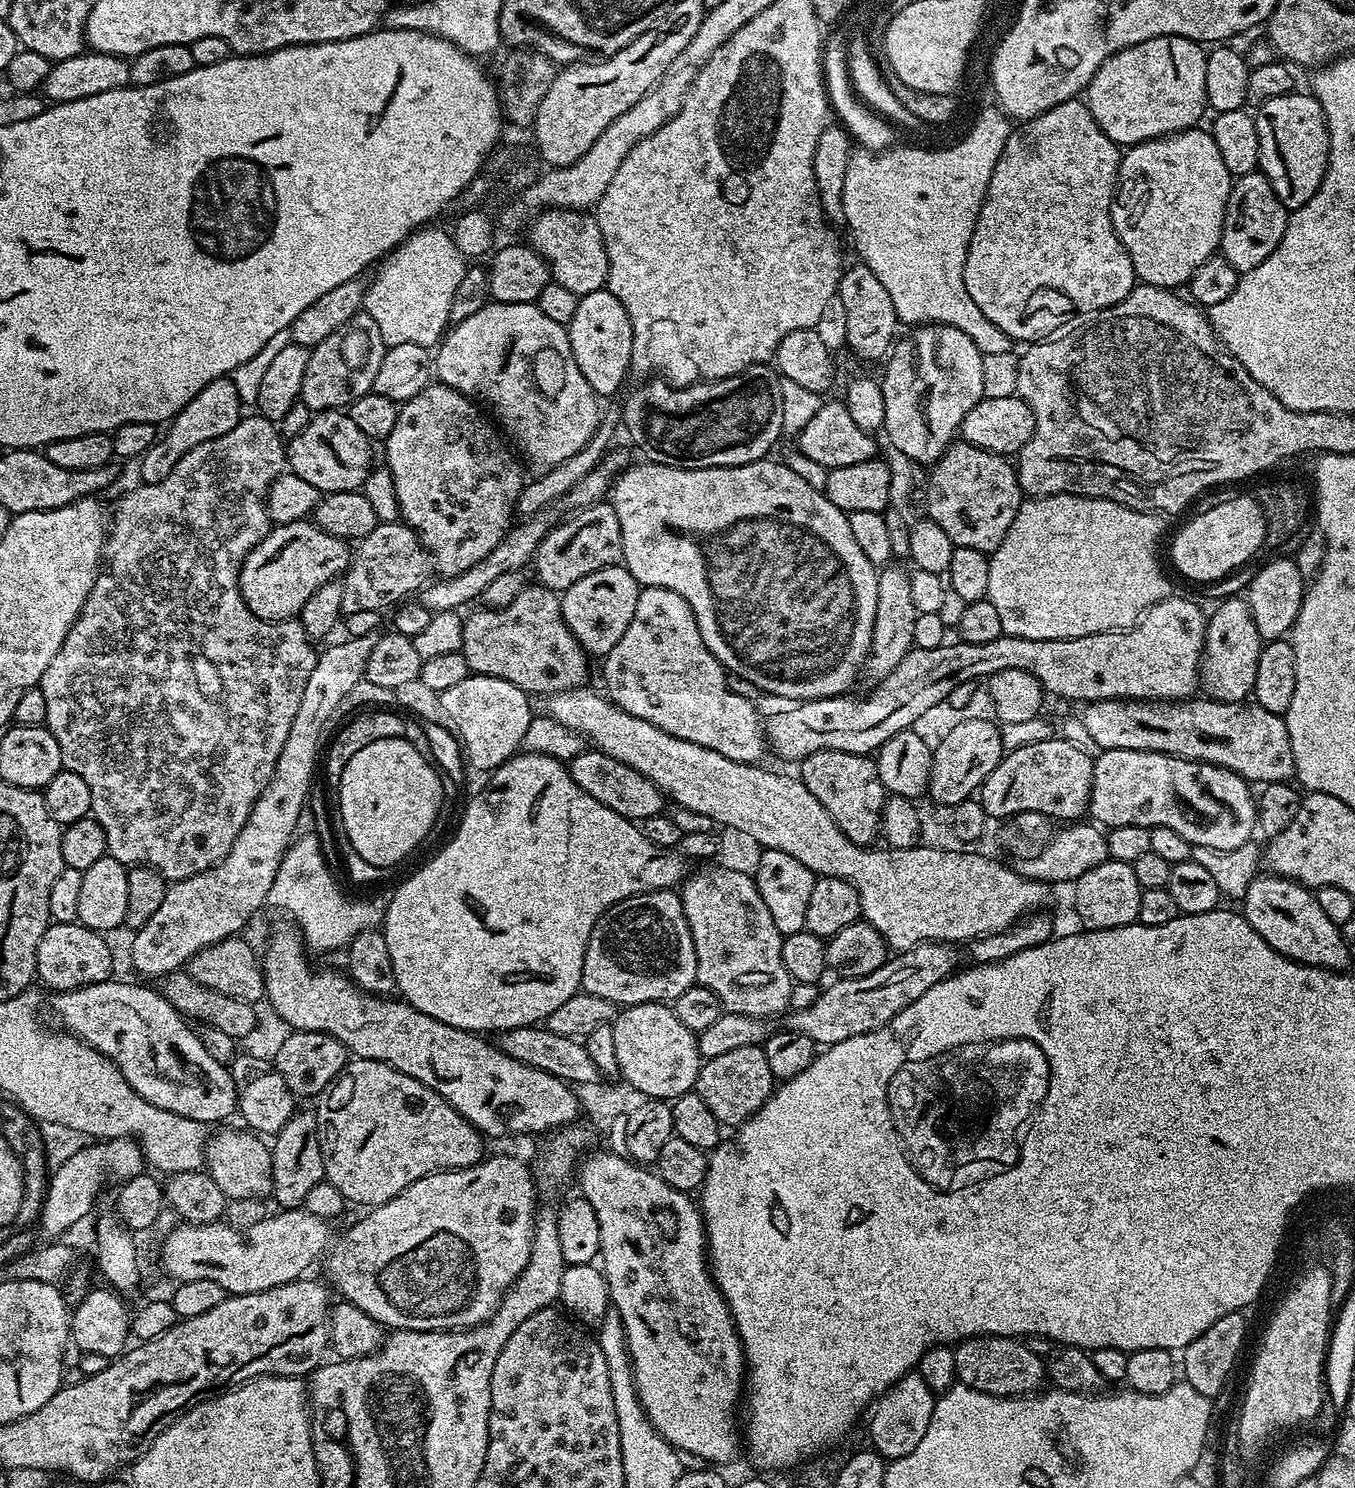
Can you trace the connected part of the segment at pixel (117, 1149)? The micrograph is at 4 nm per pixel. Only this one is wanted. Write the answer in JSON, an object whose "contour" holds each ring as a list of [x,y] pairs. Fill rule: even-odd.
{"contour":[[[100,1140],[88,1142],[85,1148],[77,1150],[73,1156],[68,1156],[60,1165],[55,1165],[54,1171],[48,1178],[48,1193],[40,1211],[38,1229],[48,1242],[61,1239],[63,1232],[68,1232],[83,1216],[93,1215],[92,1207],[100,1196],[100,1191],[107,1186],[108,1180],[125,1182],[143,1173],[146,1168],[144,1152],[137,1141]]]}

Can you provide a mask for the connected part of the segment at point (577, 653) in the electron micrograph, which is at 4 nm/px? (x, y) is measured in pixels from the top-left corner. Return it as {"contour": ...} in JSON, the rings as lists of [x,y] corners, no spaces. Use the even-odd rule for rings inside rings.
{"contour":[[[539,582],[533,585],[526,586],[510,606],[481,607],[465,619],[462,653],[469,669],[478,676],[506,678],[529,694],[583,688],[589,683],[590,657],[562,618],[560,596]]]}

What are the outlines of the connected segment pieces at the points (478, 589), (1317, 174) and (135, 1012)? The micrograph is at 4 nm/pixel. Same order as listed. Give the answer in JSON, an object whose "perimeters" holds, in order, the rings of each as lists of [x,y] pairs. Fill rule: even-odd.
{"perimeters":[[[[545,510],[515,523],[502,542],[494,550],[490,550],[490,554],[486,554],[486,558],[482,558],[482,562],[478,562],[470,570],[464,570],[457,576],[436,578],[425,584],[418,593],[418,603],[430,613],[435,613],[457,611],[463,609],[463,604],[468,604],[471,600],[479,601],[482,590],[486,590],[486,586],[490,586],[490,582],[495,582],[500,574],[519,572],[526,568],[527,563],[529,565],[535,559],[538,546],[555,523],[556,518],[553,518],[551,514],[551,511]]],[[[1293,90],[1282,98],[1270,98],[1261,108],[1255,109],[1256,129],[1258,130],[1258,146],[1260,147],[1259,171],[1270,182],[1274,194],[1289,210],[1300,208],[1320,189],[1322,178],[1328,165],[1328,120],[1324,117],[1322,106],[1316,97],[1307,91]]],[[[119,978],[98,982],[90,986],[75,988],[69,992],[57,992],[51,997],[52,1012],[63,1031],[85,1040],[94,1050],[110,1058],[118,1066],[122,1078],[146,1102],[158,1106],[167,1112],[202,1122],[206,1126],[216,1126],[227,1116],[236,1116],[238,1112],[238,1093],[236,1079],[233,1078],[229,1065],[213,1059],[203,1045],[197,1029],[192,1028],[185,1017],[166,999],[163,991],[143,988],[140,984],[123,984]]]]}

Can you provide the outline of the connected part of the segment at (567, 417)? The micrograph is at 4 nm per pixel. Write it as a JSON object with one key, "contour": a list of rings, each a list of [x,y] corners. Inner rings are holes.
{"contour":[[[489,302],[485,308],[478,310],[478,314],[470,314],[466,322],[452,324],[435,349],[434,376],[439,383],[458,390],[464,396],[475,398],[481,405],[488,404],[487,411],[506,436],[508,431],[507,439],[514,445],[515,451],[526,464],[528,459],[533,477],[546,474],[582,450],[590,442],[602,419],[601,401],[590,382],[582,378],[578,362],[574,362],[574,350],[570,350],[567,327],[546,318],[546,314],[542,314],[535,303]]]}

